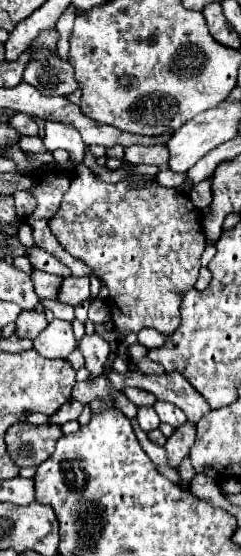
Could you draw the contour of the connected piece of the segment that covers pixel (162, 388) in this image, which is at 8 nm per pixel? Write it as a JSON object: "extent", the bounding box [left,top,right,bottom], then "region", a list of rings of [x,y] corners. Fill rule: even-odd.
{"extent":[107,371,209,423],"region":[[[107,371],[109,383],[113,389],[123,391],[123,387],[139,387],[145,391],[151,391],[159,401],[169,401],[177,405],[185,415],[189,423],[197,423],[203,415],[207,415],[209,405],[203,401],[203,397],[191,387],[187,379],[179,373],[163,373],[163,375],[145,375],[141,371]]]}

